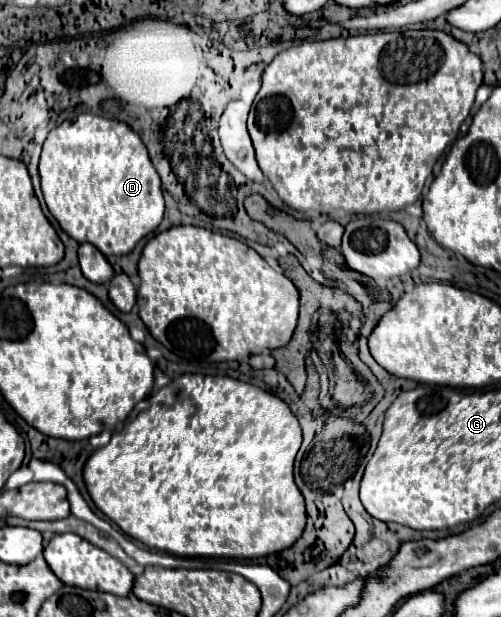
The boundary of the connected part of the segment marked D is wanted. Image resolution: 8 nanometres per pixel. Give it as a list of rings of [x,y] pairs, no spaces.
[[[81,113],[75,119],[63,121],[55,127],[41,151],[39,161],[41,189],[51,215],[59,221],[61,229],[79,243],[95,245],[105,257],[127,255],[143,235],[149,235],[163,221],[165,201],[161,193],[161,179],[147,155],[141,137],[123,121]]]

